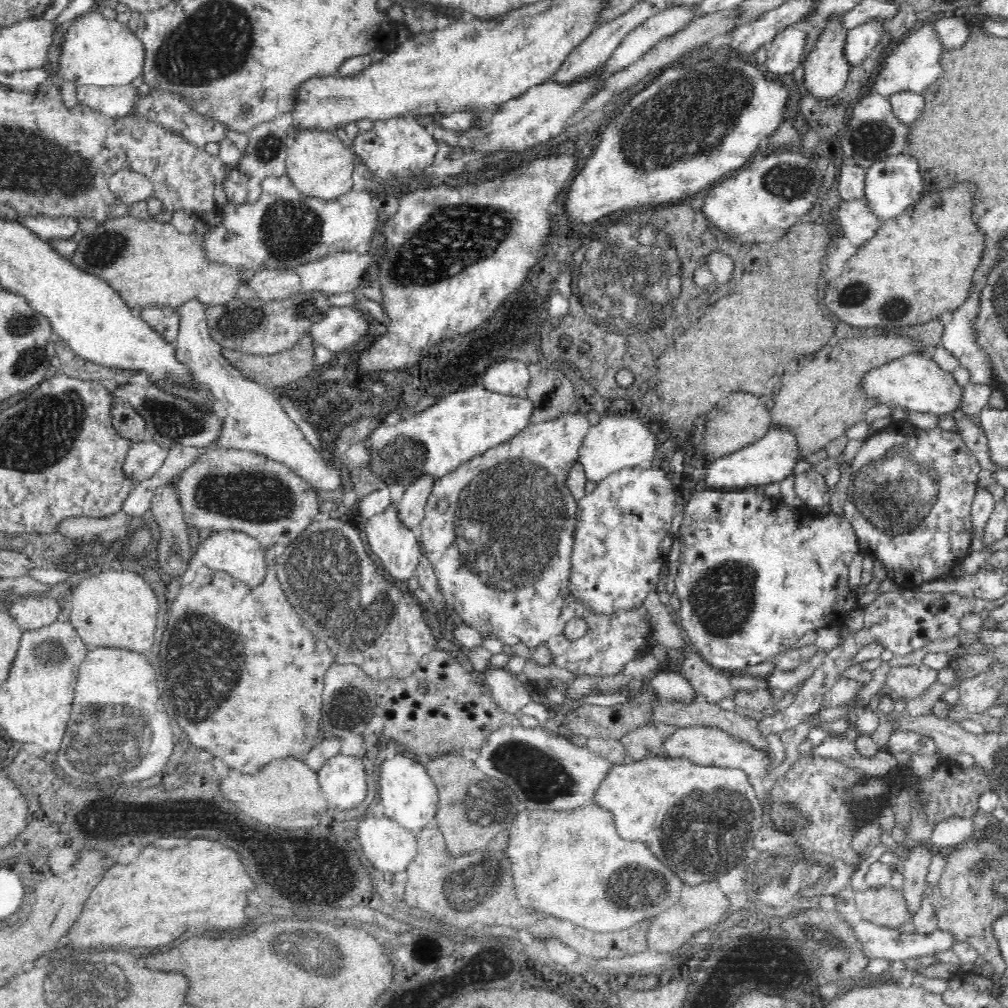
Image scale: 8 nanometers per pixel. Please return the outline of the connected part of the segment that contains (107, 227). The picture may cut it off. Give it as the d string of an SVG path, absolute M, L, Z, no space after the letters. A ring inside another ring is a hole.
M133 217L106 219L77 244L71 258L78 268L102 277L134 311L142 310L150 304L176 309L189 300L209 306L225 305L236 298L236 290L247 286L254 271L242 269L242 266L226 265L225 261L213 260L205 248L205 237L196 234L184 234L177 231L171 223L159 223L156 220L143 221Z

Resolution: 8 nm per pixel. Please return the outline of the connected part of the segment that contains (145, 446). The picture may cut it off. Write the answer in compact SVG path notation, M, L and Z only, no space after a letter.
M138 441L131 444L125 460L125 472L129 473L134 480L145 480L152 478L156 470L166 460L168 449L157 442Z

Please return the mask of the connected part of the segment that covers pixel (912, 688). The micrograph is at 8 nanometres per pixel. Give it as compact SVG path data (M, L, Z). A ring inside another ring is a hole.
M902 666L904 670L894 670L892 667L888 674L888 682L898 690L898 698L914 699L920 697L931 686L939 674L938 670L928 672L928 666Z

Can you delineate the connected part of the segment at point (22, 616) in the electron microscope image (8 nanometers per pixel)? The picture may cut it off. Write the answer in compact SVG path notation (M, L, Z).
M17 597L11 601L7 612L23 631L39 630L57 622L60 605L50 597Z

